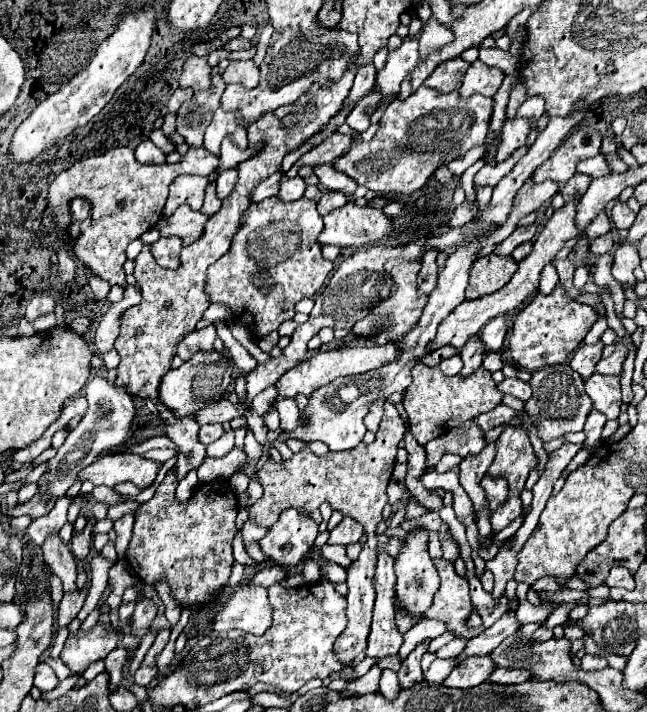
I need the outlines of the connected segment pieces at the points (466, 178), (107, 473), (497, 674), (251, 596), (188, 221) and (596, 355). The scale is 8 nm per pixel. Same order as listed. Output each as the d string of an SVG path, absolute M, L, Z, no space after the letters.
M479 159L472 166L470 166L461 176L461 185L465 192L466 199L472 203L476 199L473 178L475 174L484 166L483 159Z
M109 452L101 454L91 466L79 472L81 480L91 480L95 486L117 486L121 482L133 482L139 490L147 488L161 468L159 462L143 458L141 454L131 452Z
M495 668L495 672L489 676L489 682L519 684L523 680L529 680L529 676L531 676L529 668Z
M249 584L235 590L225 606L215 614L213 628L223 630L245 630L249 634L263 634L271 626L271 606L267 604L265 588L251 588Z
M179 206L175 210L175 214L161 220L157 224L157 228L161 230L161 236L179 236L179 238L183 238L183 242L187 246L187 244L193 244L195 240L199 240L203 236L207 220L209 220L209 216L203 214L201 210Z
M599 340L597 344L593 344L593 346L581 344L581 346L575 350L573 358L569 360L569 366L571 366L575 372L579 372L579 374L583 376L583 380L587 380L587 376L591 376L591 374L595 372L595 364L597 364L597 360L601 358L603 348L605 348L605 344L603 344L601 340Z

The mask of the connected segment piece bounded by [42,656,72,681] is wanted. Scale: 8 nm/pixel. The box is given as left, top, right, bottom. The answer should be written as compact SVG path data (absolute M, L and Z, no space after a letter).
M47 656L45 660L42 661L53 668L56 676L59 678L59 681L62 681L66 679L68 676L72 675L69 668L63 663L63 661L59 657L52 658L50 656Z

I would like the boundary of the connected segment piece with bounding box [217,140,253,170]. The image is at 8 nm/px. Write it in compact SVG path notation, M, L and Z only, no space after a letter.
M225 140L225 142L221 144L221 158L219 158L219 166L217 166L217 168L219 168L219 170L237 168L237 164L243 162L243 160L247 160L251 154L253 154L251 148L239 150L239 148L235 148L235 142L233 142L233 140Z

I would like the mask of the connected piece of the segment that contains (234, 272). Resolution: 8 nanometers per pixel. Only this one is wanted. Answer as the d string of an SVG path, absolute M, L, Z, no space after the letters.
M273 196L265 198L263 202L251 204L251 208L243 216L241 230L235 234L229 252L207 270L205 292L209 300L229 306L233 316L249 328L253 338L263 338L269 332L277 330L283 320L293 318L293 308L301 298L313 296L323 288L325 278L333 270L333 264L321 256L321 232L323 218L317 212L317 204L313 200L303 198L297 202L283 202L279 196Z

